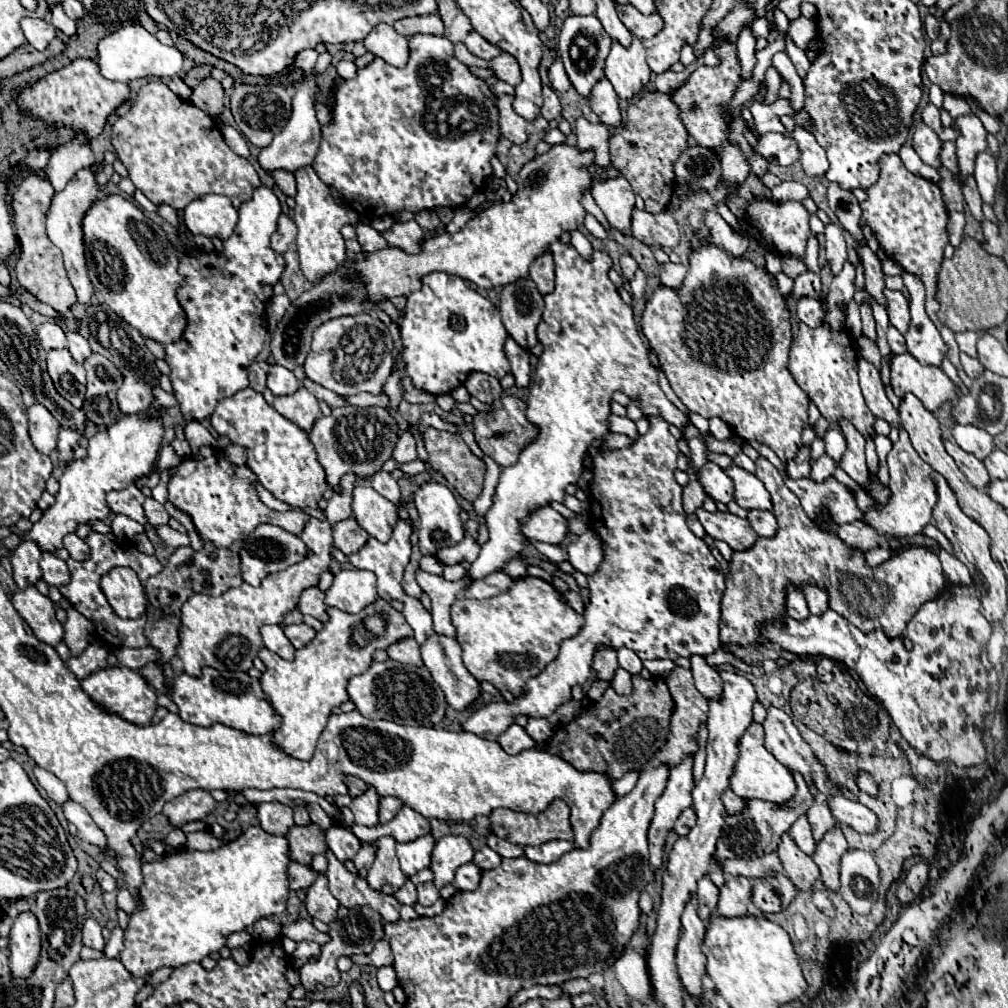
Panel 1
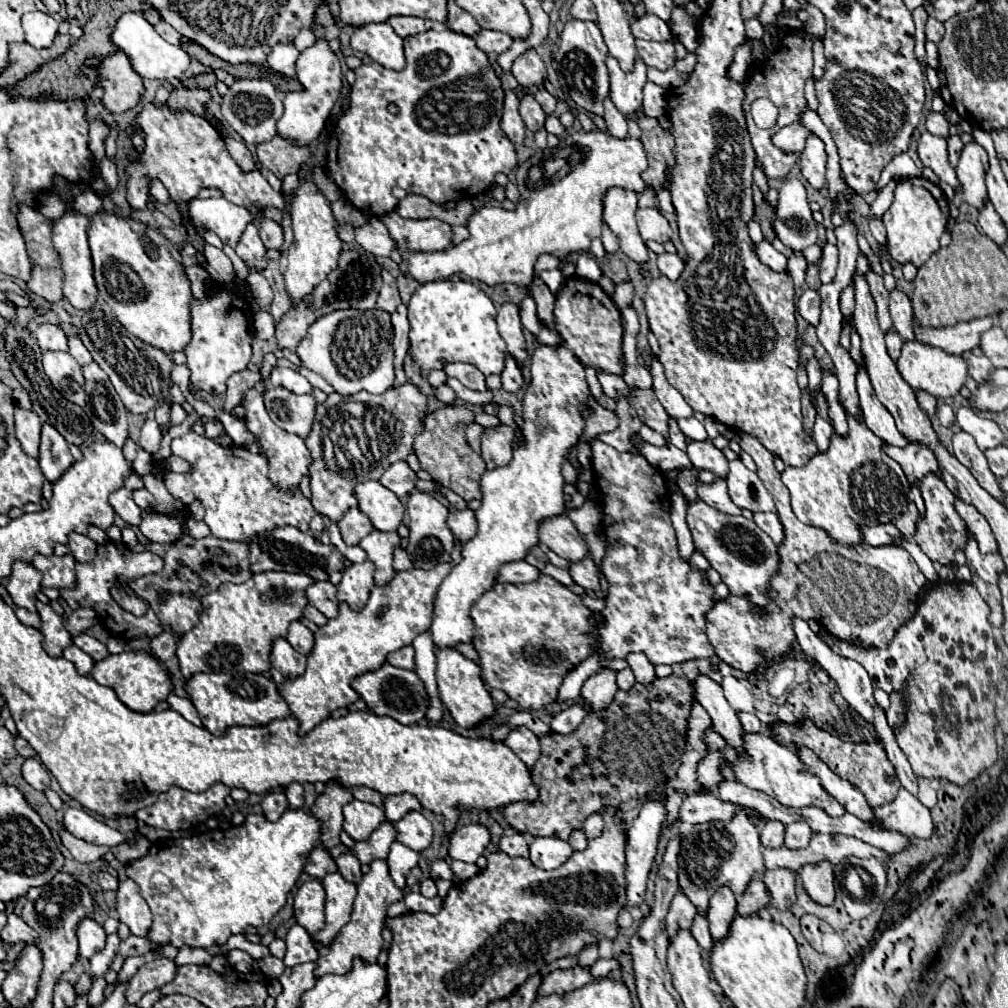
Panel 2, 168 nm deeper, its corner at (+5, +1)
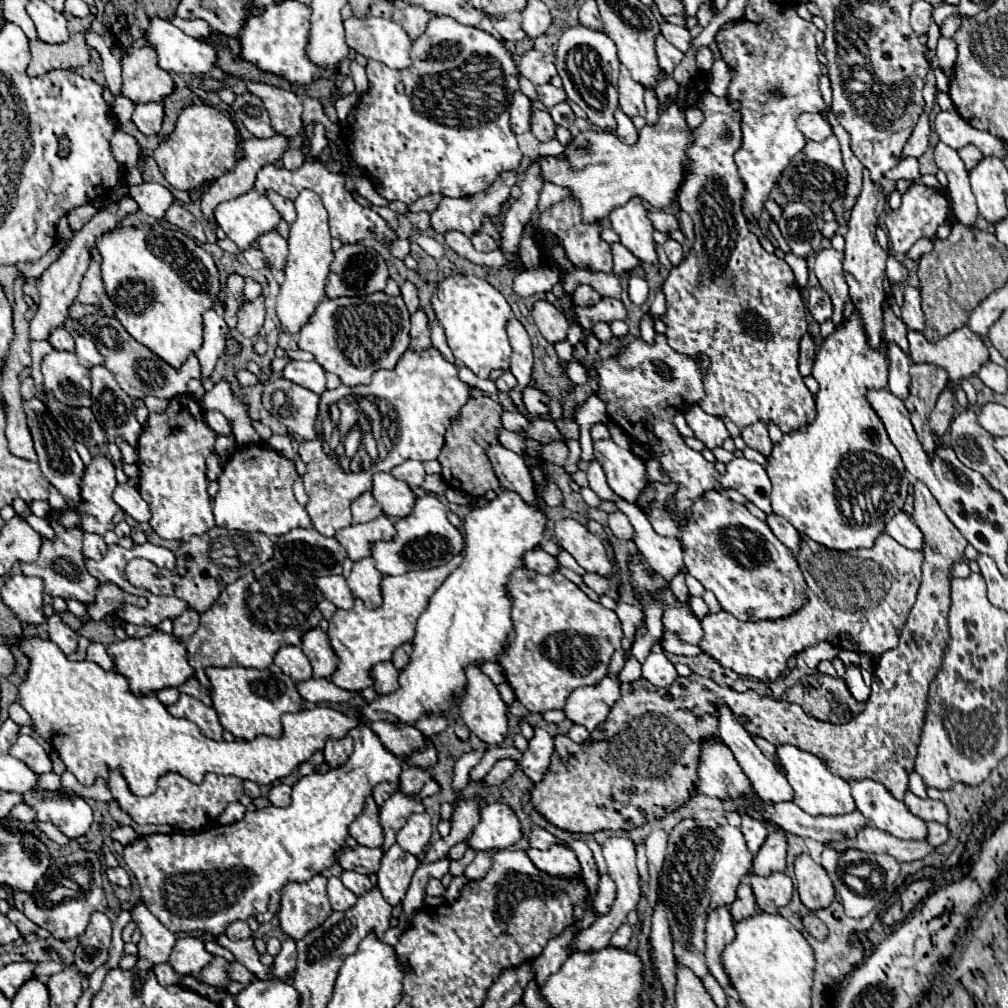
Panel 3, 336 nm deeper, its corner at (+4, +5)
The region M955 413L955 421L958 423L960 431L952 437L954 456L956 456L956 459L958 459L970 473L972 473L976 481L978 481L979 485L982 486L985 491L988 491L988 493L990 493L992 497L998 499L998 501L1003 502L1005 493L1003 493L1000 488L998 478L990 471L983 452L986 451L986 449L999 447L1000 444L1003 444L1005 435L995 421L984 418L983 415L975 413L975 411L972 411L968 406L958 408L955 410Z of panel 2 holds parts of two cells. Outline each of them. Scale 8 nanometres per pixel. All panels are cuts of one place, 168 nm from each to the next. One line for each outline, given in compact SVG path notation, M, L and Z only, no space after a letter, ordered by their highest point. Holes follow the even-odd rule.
M968 406L958 408L955 413L960 430L971 435L982 452L1003 444L1005 435L995 421L984 418Z
M960 430L952 437L952 445L956 459L972 473L979 485L992 497L1003 502L1005 493L1000 488L999 480L990 471L984 453L977 447L972 436Z

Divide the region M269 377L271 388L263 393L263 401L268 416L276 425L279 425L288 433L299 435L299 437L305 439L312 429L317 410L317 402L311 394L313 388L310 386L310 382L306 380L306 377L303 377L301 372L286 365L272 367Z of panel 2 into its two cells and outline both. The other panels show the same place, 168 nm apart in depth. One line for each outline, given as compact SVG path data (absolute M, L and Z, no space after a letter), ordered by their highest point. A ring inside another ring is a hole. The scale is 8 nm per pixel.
M274 366L270 372L271 387L284 387L296 395L311 394L313 392L310 382L303 377L301 372L295 371L293 367Z
M271 387L263 393L268 416L282 429L305 439L311 429L317 410L312 394L296 395L284 387Z

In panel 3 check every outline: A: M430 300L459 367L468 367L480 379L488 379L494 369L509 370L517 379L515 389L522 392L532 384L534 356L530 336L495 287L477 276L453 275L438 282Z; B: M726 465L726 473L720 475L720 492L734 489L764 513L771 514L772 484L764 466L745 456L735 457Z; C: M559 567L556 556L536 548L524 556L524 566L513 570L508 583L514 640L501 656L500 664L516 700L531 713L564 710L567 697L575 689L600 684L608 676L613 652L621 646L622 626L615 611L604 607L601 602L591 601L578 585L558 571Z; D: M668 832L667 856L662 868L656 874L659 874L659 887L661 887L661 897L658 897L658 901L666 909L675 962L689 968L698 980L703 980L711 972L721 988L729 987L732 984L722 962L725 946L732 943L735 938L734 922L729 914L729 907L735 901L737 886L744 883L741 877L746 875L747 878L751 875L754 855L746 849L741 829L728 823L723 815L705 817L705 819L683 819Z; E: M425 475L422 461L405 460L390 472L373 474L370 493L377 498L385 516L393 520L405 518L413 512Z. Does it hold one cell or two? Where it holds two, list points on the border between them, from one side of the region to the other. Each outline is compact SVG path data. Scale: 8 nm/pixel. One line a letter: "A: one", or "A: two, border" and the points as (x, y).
A: two, border (513, 317), (505, 325), (508, 343), (511, 347), (509, 369)
B: one
C: two, border (524, 566), (543, 574), (557, 571)
D: two, border (728, 907), (725, 904), (716, 906), (706, 916), (703, 953), (707, 968), (710, 971)
E: two, border (390, 471), (394, 476), (404, 480), (416, 491)

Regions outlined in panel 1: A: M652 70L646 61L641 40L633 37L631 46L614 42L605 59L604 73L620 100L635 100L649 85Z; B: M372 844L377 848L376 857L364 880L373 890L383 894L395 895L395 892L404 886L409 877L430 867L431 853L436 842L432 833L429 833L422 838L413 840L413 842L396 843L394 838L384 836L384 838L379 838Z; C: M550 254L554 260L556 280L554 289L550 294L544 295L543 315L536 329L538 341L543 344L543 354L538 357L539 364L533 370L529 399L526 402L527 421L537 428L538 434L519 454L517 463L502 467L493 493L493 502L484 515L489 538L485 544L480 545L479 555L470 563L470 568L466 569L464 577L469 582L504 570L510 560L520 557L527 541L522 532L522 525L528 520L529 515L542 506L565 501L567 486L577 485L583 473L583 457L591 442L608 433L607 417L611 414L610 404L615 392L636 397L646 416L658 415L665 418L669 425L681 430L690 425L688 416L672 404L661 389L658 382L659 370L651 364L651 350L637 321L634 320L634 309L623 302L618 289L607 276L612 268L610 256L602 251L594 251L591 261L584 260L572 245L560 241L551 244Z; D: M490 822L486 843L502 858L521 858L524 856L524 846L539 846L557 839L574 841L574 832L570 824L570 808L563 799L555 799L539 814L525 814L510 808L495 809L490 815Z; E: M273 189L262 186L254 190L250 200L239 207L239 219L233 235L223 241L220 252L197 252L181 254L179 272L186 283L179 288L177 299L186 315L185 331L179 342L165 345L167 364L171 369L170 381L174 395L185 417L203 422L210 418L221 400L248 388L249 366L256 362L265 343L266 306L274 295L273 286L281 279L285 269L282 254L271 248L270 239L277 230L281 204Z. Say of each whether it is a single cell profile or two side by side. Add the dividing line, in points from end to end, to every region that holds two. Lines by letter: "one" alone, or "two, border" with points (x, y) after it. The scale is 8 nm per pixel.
A: one
B: two, border (396, 843), (395, 854), (400, 870), (408, 878)
C: one
D: two, border (489, 832), (494, 832), (503, 839), (523, 846)
E: one

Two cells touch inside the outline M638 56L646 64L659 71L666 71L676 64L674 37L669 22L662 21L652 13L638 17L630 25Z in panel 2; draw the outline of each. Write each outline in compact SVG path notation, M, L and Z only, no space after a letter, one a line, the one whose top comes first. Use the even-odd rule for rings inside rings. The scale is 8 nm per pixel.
M646 13L635 19L630 29L633 37L637 39L670 41L671 43L674 41L669 22L662 21L652 13Z
M635 38L638 56L646 64L659 71L666 71L676 64L676 52L670 41L654 41Z

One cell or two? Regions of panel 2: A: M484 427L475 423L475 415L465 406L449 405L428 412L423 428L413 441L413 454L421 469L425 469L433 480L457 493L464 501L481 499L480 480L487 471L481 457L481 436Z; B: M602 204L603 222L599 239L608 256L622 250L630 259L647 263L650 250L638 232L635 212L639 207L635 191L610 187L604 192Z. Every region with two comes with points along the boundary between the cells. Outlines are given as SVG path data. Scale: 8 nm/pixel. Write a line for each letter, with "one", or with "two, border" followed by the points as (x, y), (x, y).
A: two, border (474, 422), (470, 422), (464, 428), (464, 438), (470, 447), (480, 454)
B: two, border (603, 222), (616, 237), (619, 249)

